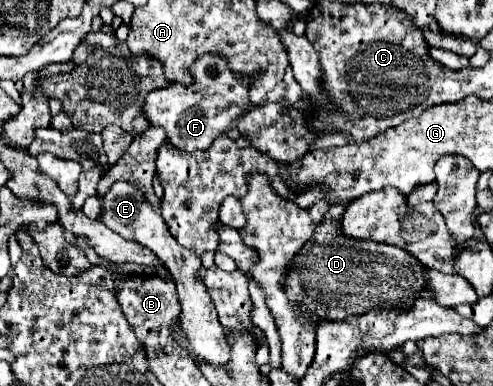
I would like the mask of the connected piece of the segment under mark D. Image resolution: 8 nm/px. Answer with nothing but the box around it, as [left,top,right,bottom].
[282,218,426,324]

